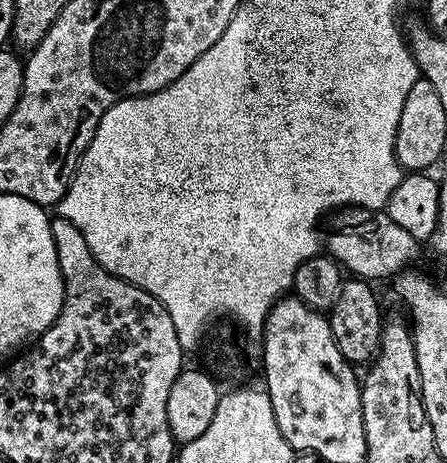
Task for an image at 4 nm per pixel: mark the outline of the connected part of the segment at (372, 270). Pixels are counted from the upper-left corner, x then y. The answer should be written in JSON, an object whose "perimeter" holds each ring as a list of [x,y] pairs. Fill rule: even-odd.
{"perimeter":[[[352,206],[339,209],[333,218],[334,231],[327,236],[326,246],[324,242],[325,253],[353,277],[363,280],[393,279],[403,273],[409,267],[406,265],[418,254],[419,239],[408,236],[400,224],[387,216],[385,209],[364,210],[361,206]]]}

